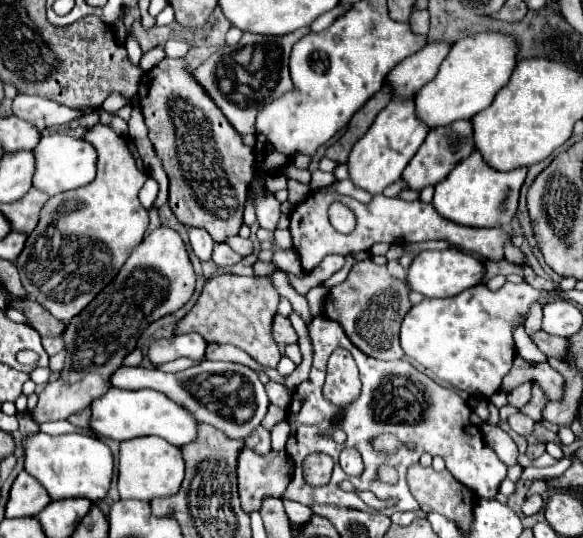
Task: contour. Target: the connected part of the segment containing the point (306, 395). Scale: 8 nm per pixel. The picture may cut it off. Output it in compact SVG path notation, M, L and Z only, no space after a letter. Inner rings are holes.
M316 316L310 322L310 338L314 344L314 362L310 370L310 378L304 380L292 396L290 408L288 408L288 424L290 424L290 438L286 444L286 452L294 460L294 474L292 482L288 484L288 496L292 494L290 500L296 500L300 504L336 504L336 506L346 506L346 508L356 508L356 510L366 510L366 512L378 512L362 502L358 492L370 490L374 492L380 500L388 498L398 498L396 508L384 510L384 514L390 512L416 512L420 510L416 502L410 502L410 492L406 490L406 468L418 460L414 456L422 456L422 452L430 452L432 456L442 456L446 462L446 468L452 472L456 480L460 480L464 486L472 488L480 498L494 500L498 494L498 488L502 480L506 478L506 466L500 462L496 452L488 448L488 444L482 438L482 432L478 426L470 424L468 420L468 404L450 388L444 388L430 380L426 374L418 372L406 358L402 360L392 360L392 362L382 362L376 358L370 358L362 352L356 350L356 346L346 338L342 326L338 322L332 322L328 318ZM336 348L346 348L354 356L358 370L360 370L360 380L362 380L362 402L360 406L348 406L348 408L338 408L332 406L322 398L322 386L324 386L324 376L326 376L326 362L328 356ZM328 428L340 428L348 434L344 444L334 444L330 438L318 438L320 430ZM382 432L392 432L396 434L404 444L414 444L414 448L402 446L396 454L384 456L374 452L370 440ZM342 448L356 448L362 454L364 460L364 472L358 478L352 478L354 492L344 492L338 488L338 482L348 480L344 470L338 464L338 454ZM312 452L326 452L334 458L334 472L332 480L324 488L314 488L308 486L304 476L302 476L302 460L312 454ZM382 464L394 466L398 470L398 482L396 484L386 484L378 480L378 468Z

